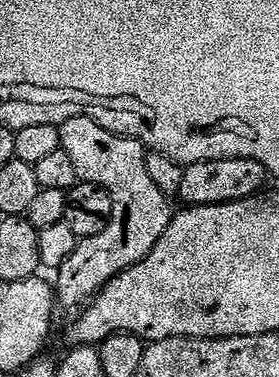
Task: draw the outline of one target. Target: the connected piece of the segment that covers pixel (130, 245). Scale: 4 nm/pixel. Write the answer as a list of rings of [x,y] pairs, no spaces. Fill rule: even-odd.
[[[74,116],[64,120],[59,125],[59,133],[61,134],[59,147],[65,150],[65,154],[69,154],[80,181],[101,186],[111,195],[113,202],[113,214],[109,218],[109,226],[101,230],[101,234],[80,239],[73,254],[69,254],[69,258],[65,258],[63,265],[57,269],[56,276],[59,277],[53,280],[53,291],[57,297],[58,307],[79,310],[94,300],[99,295],[100,289],[114,276],[127,268],[132,268],[134,264],[141,262],[151,253],[153,246],[157,246],[161,234],[165,234],[169,226],[173,207],[171,208],[172,201],[157,188],[157,184],[149,176],[149,170],[146,169],[148,149],[143,147],[140,140],[135,140],[132,136],[113,134],[88,116]]]

